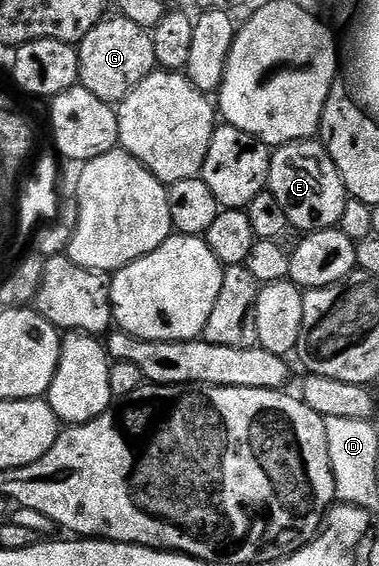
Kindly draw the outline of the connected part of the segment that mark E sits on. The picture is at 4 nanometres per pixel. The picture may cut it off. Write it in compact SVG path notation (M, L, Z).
M320 139L296 140L280 145L269 157L269 183L267 191L275 194L279 206L289 219L290 229L308 234L336 228L343 218L343 206L347 199L345 183Z

